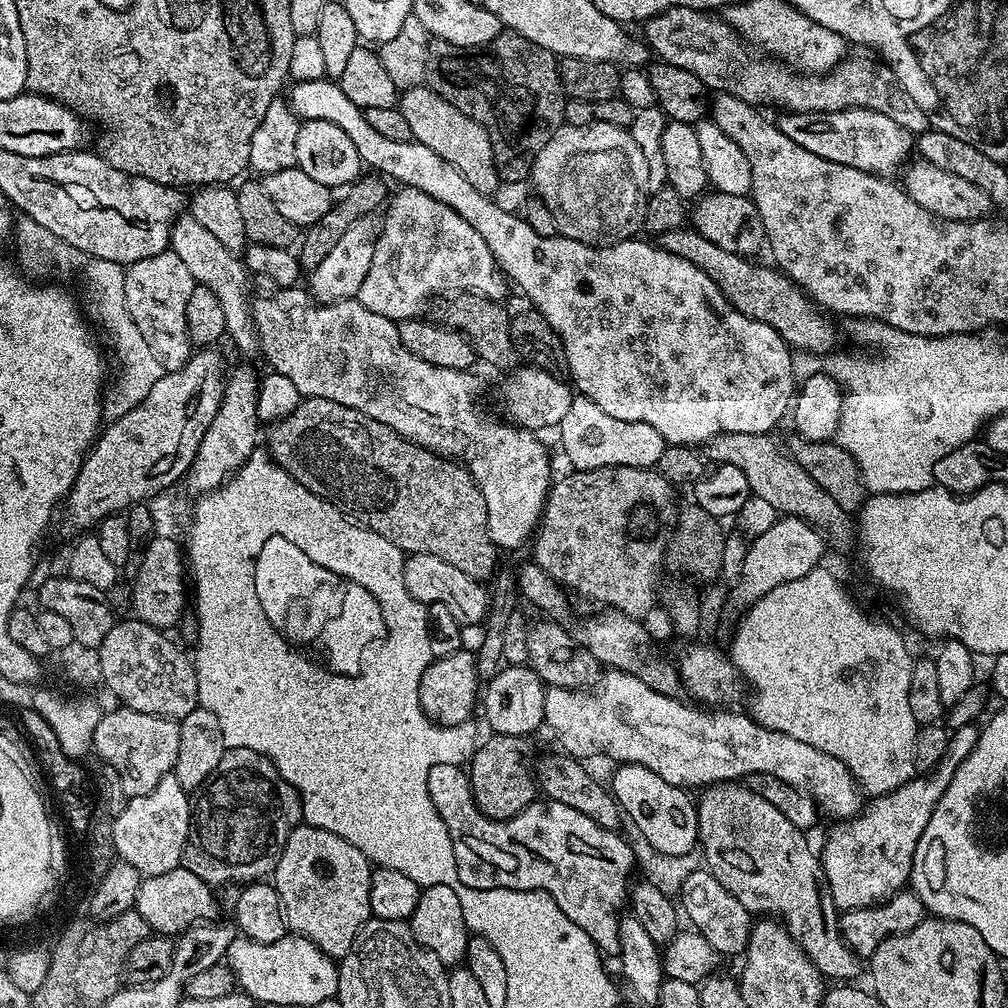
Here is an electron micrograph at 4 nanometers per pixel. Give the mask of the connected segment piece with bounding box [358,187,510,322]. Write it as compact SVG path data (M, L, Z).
M401 187L399 191L389 202L384 224L382 220L376 233L374 258L370 262L370 270L366 270L366 282L362 282L358 297L360 304L366 306L366 310L374 310L374 314L382 314L399 322L419 317L423 313L420 311L423 310L424 303L439 292L479 292L491 300L503 301L510 284L502 275L482 234L478 234L478 230L474 230L474 226L470 226L462 214L438 202L438 198L430 198L430 194L422 194L422 190L417 188Z

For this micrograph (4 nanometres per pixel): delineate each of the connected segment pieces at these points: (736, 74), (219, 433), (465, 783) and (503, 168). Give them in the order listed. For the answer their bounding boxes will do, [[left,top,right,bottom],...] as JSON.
[[643,8,808,112],[186,368,258,494],[428,764,636,946],[427,31,566,184]]

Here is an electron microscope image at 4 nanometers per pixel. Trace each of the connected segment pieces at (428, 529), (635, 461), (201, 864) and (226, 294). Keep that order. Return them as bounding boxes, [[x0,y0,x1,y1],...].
[[267,396,498,582],[558,394,666,472],[182,748,302,886],[169,214,259,354]]

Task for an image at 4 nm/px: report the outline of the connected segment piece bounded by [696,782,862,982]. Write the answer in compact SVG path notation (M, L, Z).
M723 782L720 784L709 784L699 793L698 811L696 813L696 823L698 825L698 844L702 849L704 847L704 860L707 871L711 872L712 877L726 889L731 896L736 898L742 904L749 914L759 914L764 918L780 918L776 916L784 916L782 919L782 927L788 933L793 944L804 953L806 959L810 961L813 969L819 972L821 977L827 978L832 982L852 982L856 975L860 972L861 957L855 956L848 945L845 944L843 938L839 934L828 933L828 920L824 917L824 904L820 901L820 892L822 896L822 869L819 859L808 849L808 840L801 829L794 826L794 822L790 822L790 818L786 818L786 814L782 814L782 810L774 810L774 806L770 806L770 802L766 802L766 798L762 798L758 794L754 794L743 783L740 782Z

